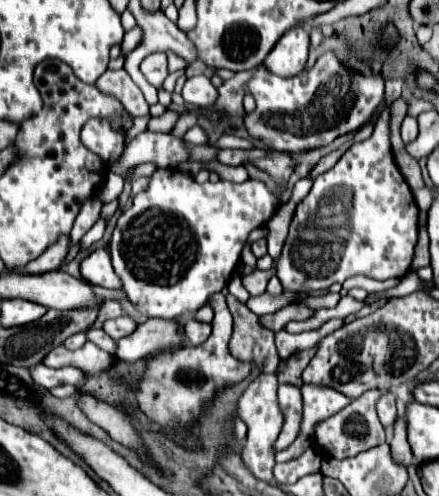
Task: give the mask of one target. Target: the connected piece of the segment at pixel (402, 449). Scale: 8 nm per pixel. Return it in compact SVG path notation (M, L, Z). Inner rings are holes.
M403 417L395 423L395 435L393 435L393 441L389 445L391 445L393 459L399 461L399 465L409 467L413 463L413 453L409 449L409 443L405 441L405 421L403 421Z

